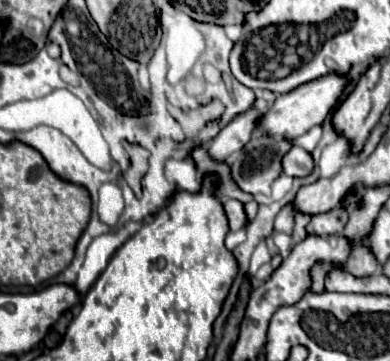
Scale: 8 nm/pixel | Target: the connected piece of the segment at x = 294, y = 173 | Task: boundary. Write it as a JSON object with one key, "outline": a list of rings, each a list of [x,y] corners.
{"outline":[[[292,145],[290,151],[282,157],[282,169],[284,169],[284,175],[290,175],[290,177],[306,177],[314,167],[314,161],[312,161],[312,155],[308,151],[304,151],[302,147],[298,145]]]}

